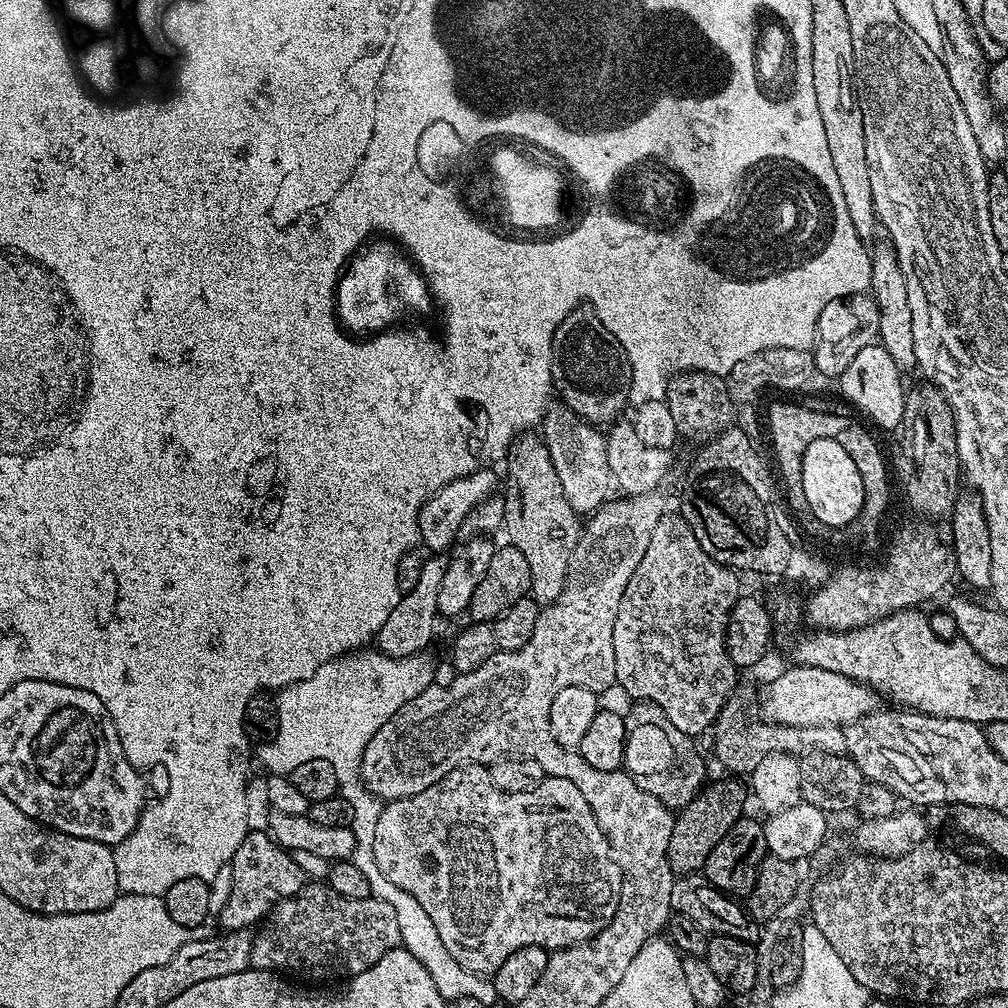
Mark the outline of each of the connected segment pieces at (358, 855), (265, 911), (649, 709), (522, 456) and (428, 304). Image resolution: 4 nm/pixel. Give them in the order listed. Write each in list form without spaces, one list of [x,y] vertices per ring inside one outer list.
[[[368,812],[368,820],[360,820],[360,816],[354,817],[351,830],[355,835],[356,848],[351,854],[351,859],[358,870],[366,875],[370,881],[371,897],[380,901],[384,901],[394,907],[394,912],[398,917],[398,928],[400,934],[401,945],[407,949],[414,958],[418,958],[422,962],[434,981],[434,986],[437,987],[438,992],[445,1001],[456,1000],[460,997],[470,997],[480,1000],[480,1002],[487,1006],[493,1005],[493,1001],[497,1001],[496,991],[491,982],[491,979],[481,976],[479,973],[470,972],[463,968],[460,963],[449,953],[446,946],[442,944],[442,940],[438,935],[438,930],[434,927],[434,922],[431,921],[430,916],[426,913],[418,900],[412,894],[406,893],[400,887],[395,886],[394,882],[390,882],[381,874],[378,864],[374,860],[374,831],[378,824],[380,816],[372,816],[372,812]]]
[[[250,830],[246,838],[242,838],[242,846],[238,846],[231,866],[230,902],[226,902],[226,906],[222,906],[218,914],[221,929],[230,932],[251,929],[253,927],[251,924],[259,925],[280,901],[297,896],[306,883],[302,866],[294,862],[291,852],[280,847],[264,830],[263,832]]]
[[[636,702],[631,706],[633,708],[629,712],[623,713],[628,731],[624,768],[629,776],[636,778],[636,785],[643,792],[654,794],[654,798],[661,800],[667,808],[685,808],[706,784],[704,760],[696,749],[697,741],[682,734],[682,730],[666,718],[666,710],[662,710],[662,706],[647,702]]]
[[[524,434],[513,440],[506,453],[508,460],[508,485],[502,489],[505,502],[505,518],[502,532],[508,535],[507,543],[513,544],[530,566],[530,595],[537,604],[552,604],[562,594],[562,586],[568,577],[568,563],[574,554],[574,546],[578,546],[578,538],[582,531],[582,520],[576,511],[566,502],[566,494],[562,494],[562,482],[558,482],[558,474],[554,470],[554,462],[550,458],[548,448],[543,439],[536,434]]]
[[[369,243],[363,250],[357,251],[348,261],[341,275],[340,283],[336,285],[336,314],[341,325],[349,333],[375,334],[382,332],[407,321],[404,320],[407,316],[424,316],[431,308],[434,308],[434,297],[423,272],[395,243],[384,243],[388,244]]]

